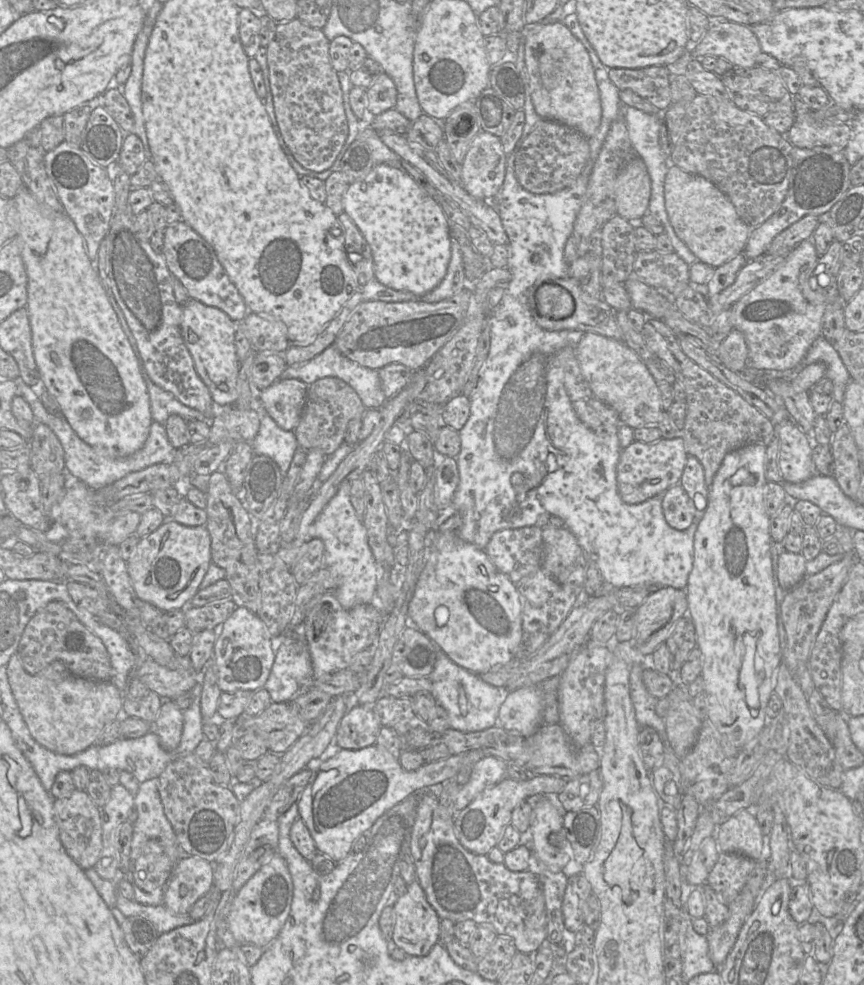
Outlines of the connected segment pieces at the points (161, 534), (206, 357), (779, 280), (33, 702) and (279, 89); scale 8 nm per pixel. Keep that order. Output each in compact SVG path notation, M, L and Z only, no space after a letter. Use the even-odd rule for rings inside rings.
M165 517L161 526L140 538L126 563L137 597L165 612L190 605L211 562L211 537L206 525L190 527Z
M189 299L182 306L181 334L194 368L207 386L212 401L218 405L232 405L237 399L237 376L240 362L234 343L236 322L222 310Z
M812 239L802 241L776 270L744 294L730 308L732 327L744 334L747 343L748 371L782 371L794 368L802 361L815 339L822 334L823 315L831 301L828 301L828 298L821 292L812 290L809 284L818 259L819 256Z
M15 653L9 659L8 666L7 666L7 676L8 676L8 682L12 694L14 696L14 699L16 700L20 713L22 714L23 719L27 724L32 737L40 745L44 746L45 748L55 753L62 754L62 755L73 755L81 751L84 751L85 749L95 744L97 738L100 736L100 734L102 733L102 731L105 729L106 726L108 726L116 718L125 716L122 713L122 704L123 704L124 695L122 694L122 691L120 691L114 684L112 684L112 682L96 681L96 680L75 676L70 672L68 667L62 661L59 660L53 661L37 674L29 674L28 672L25 671L25 669L22 666L22 662L19 654Z
M294 18L277 23L274 37L267 46L272 101L281 135L296 161L314 172L323 172L333 165L348 136L343 94L338 74L330 63L329 44L322 29L309 27Z

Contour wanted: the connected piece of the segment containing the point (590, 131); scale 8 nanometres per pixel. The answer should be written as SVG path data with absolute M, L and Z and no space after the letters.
M556 21L529 32L525 41L524 58L532 102L541 119L562 123L578 130L586 138L592 137L600 126L602 108L594 68L584 45L562 21Z

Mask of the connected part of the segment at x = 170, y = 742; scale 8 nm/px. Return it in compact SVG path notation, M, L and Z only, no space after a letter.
M173 700L162 702L153 730L166 751L173 751L178 747L183 730L183 711Z

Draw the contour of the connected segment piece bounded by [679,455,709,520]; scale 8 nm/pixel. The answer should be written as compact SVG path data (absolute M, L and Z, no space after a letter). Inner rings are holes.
M688 455L679 484L693 502L694 520L700 520L708 505L709 488L705 484L704 468L695 456Z

